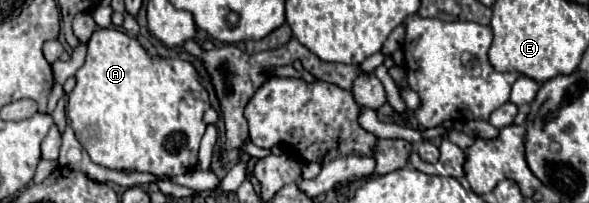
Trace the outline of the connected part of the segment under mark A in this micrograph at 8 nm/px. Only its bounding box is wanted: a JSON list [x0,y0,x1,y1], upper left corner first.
[68,28,208,176]

